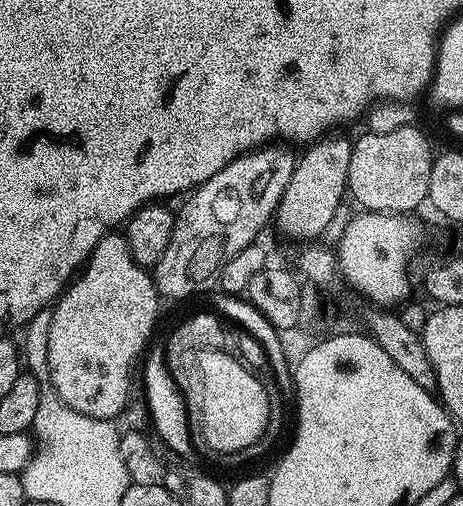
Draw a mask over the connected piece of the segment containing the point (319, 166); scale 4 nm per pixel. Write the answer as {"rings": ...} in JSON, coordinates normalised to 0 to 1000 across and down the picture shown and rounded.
{"rings":[[[717,261],[661,291],[663,296],[637,322],[633,348],[624,348],[624,372],[607,387],[598,417],[598,441],[611,462],[641,470],[648,478],[695,472],[695,462],[715,447],[715,437],[732,423],[741,383],[752,381],[754,308],[762,281],[739,273],[732,261]]]}

